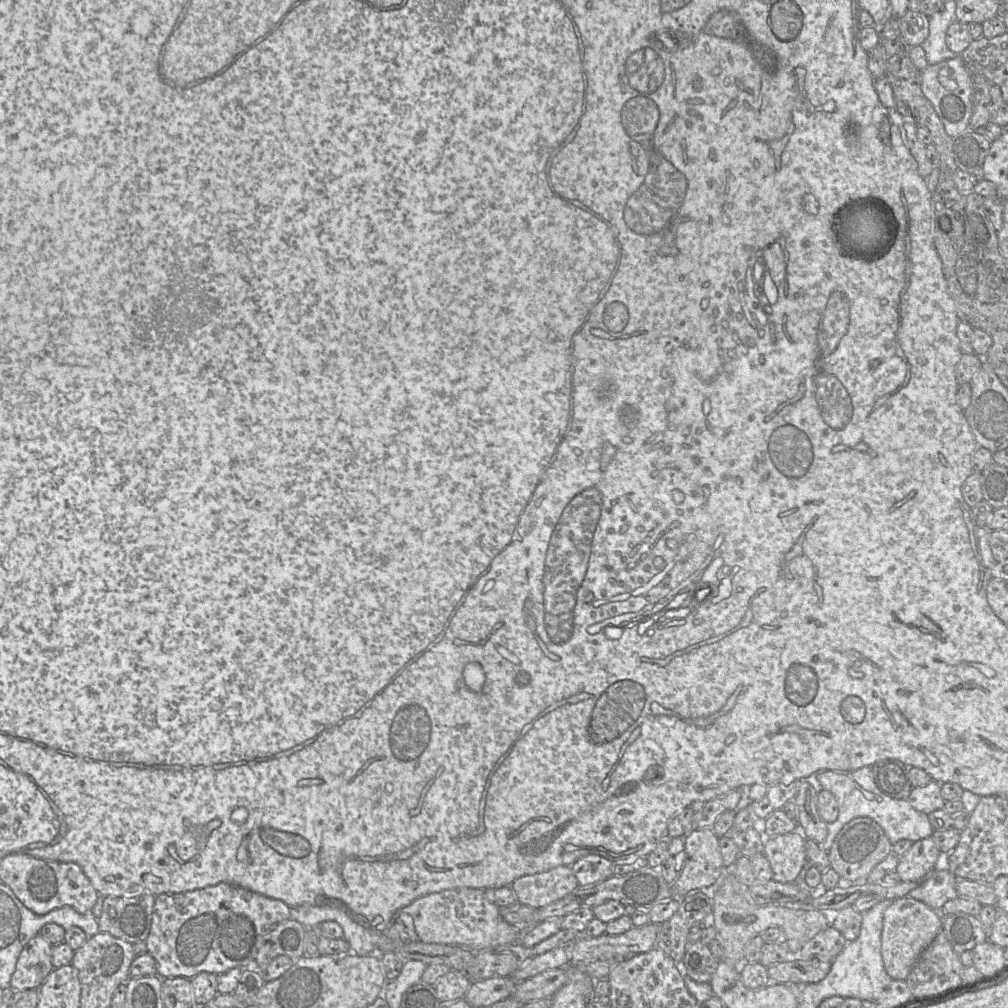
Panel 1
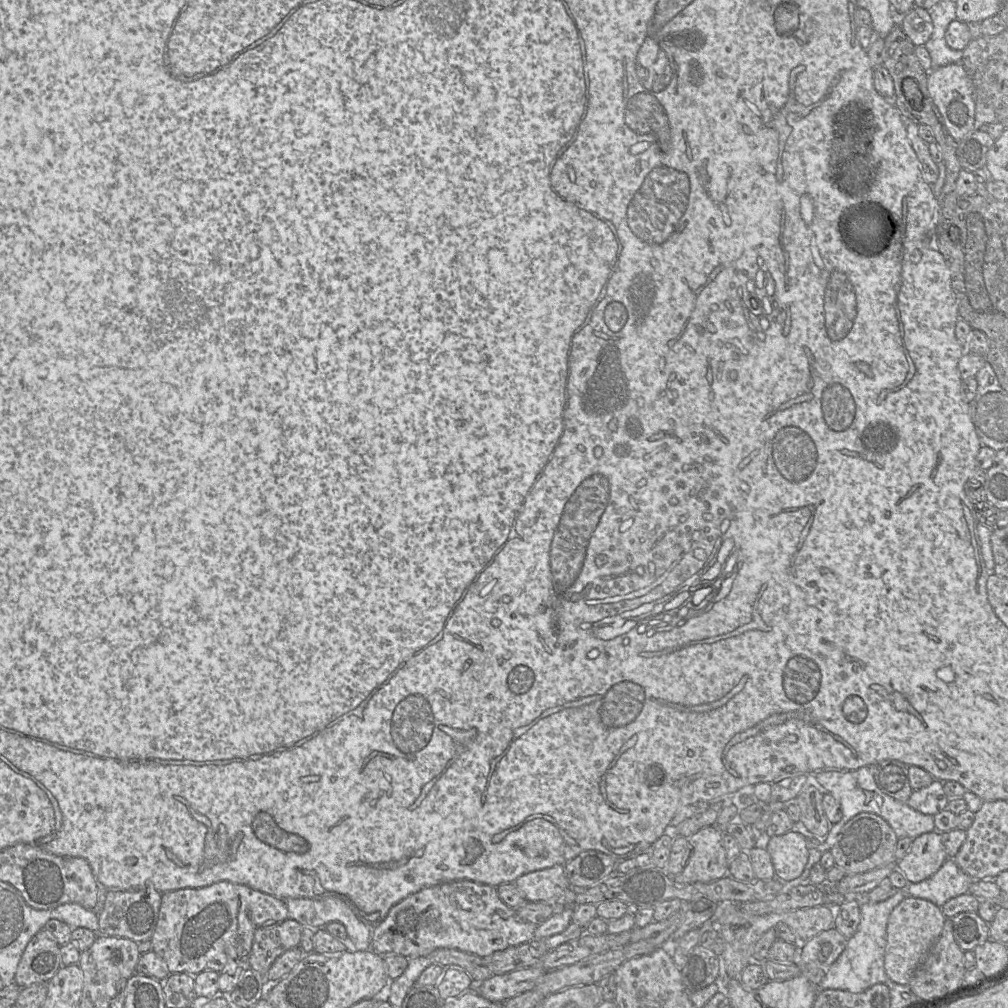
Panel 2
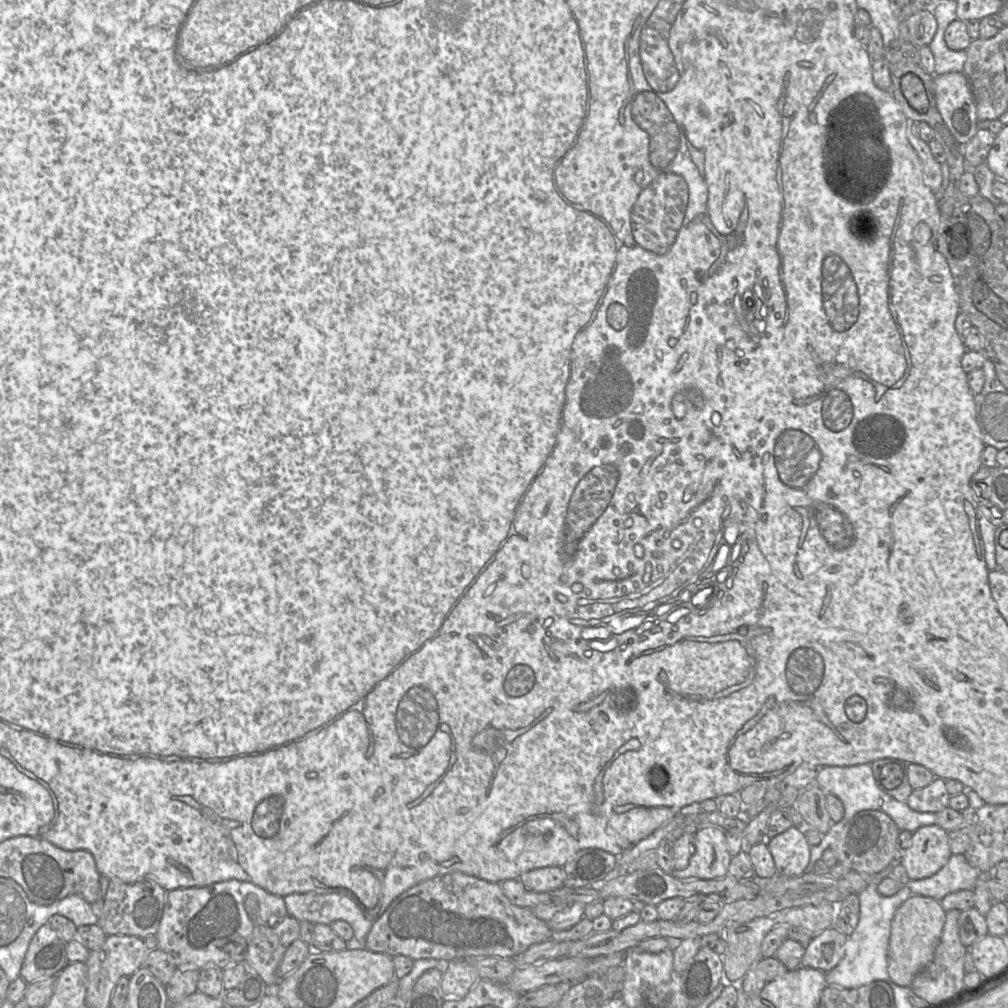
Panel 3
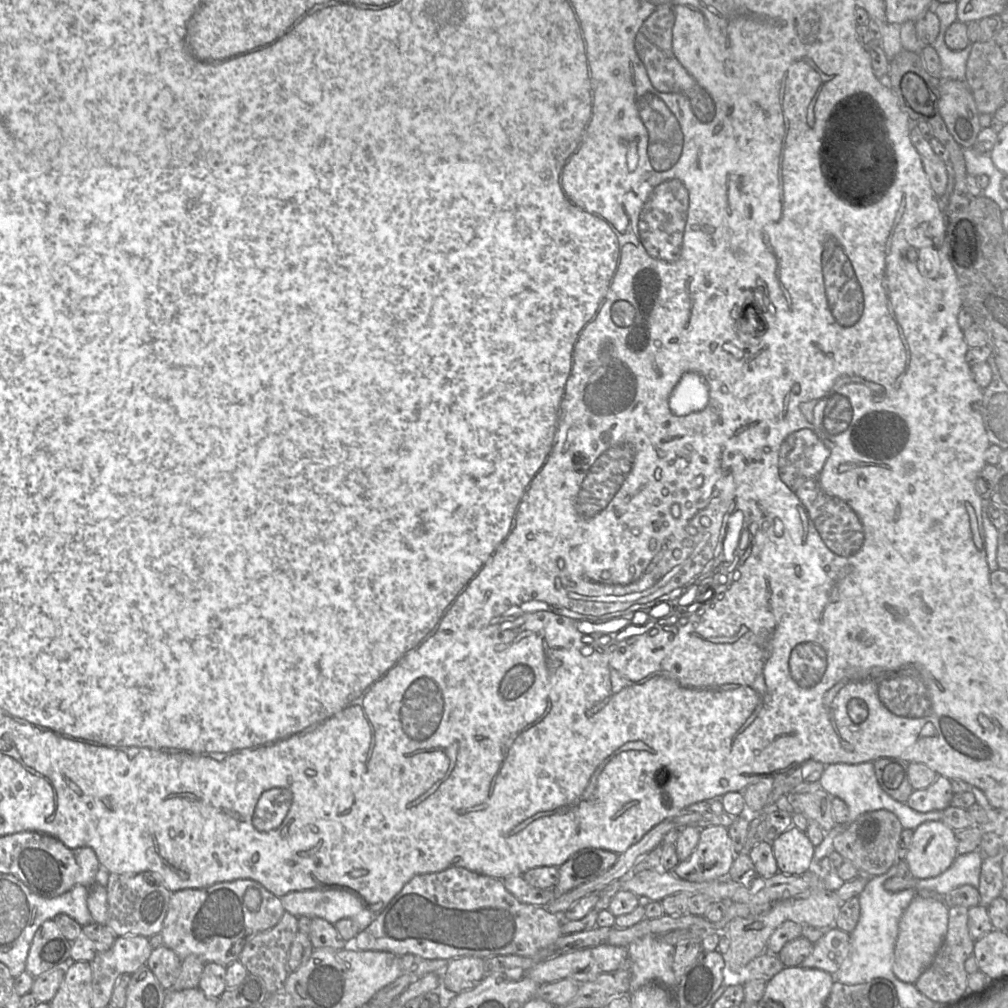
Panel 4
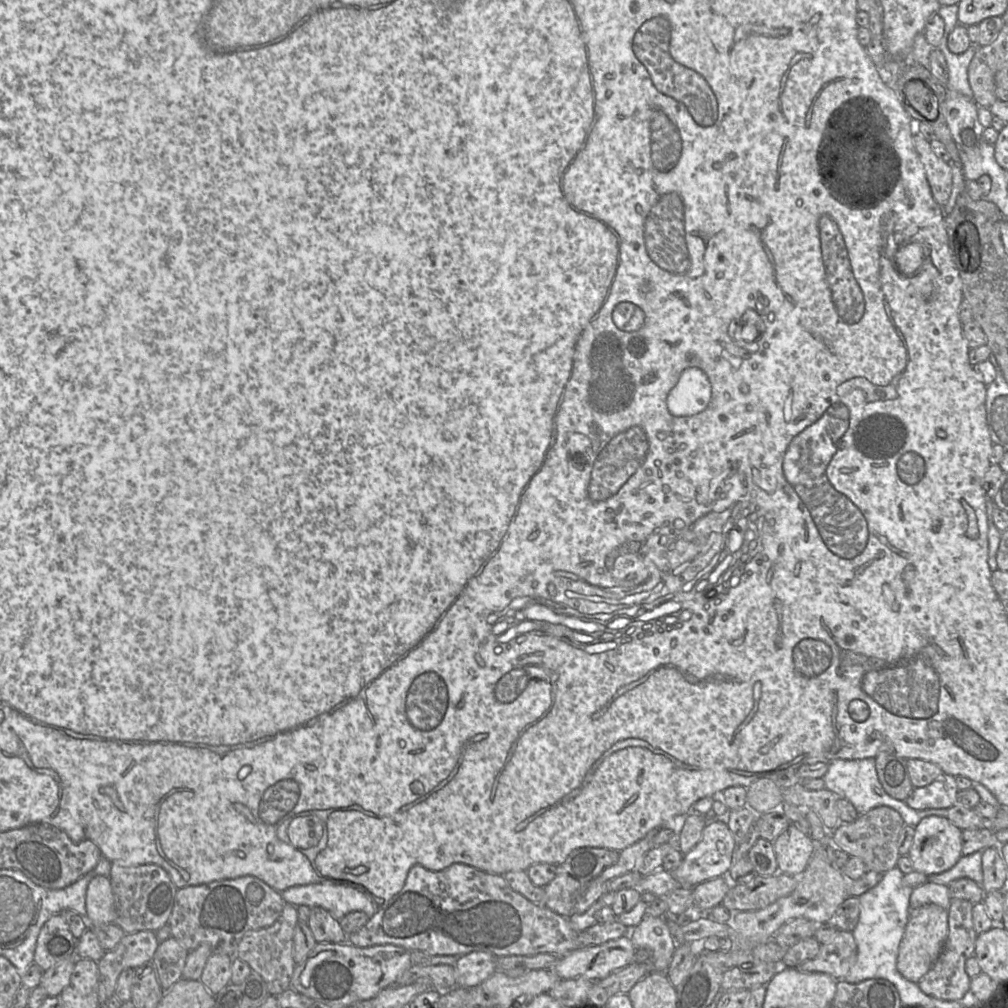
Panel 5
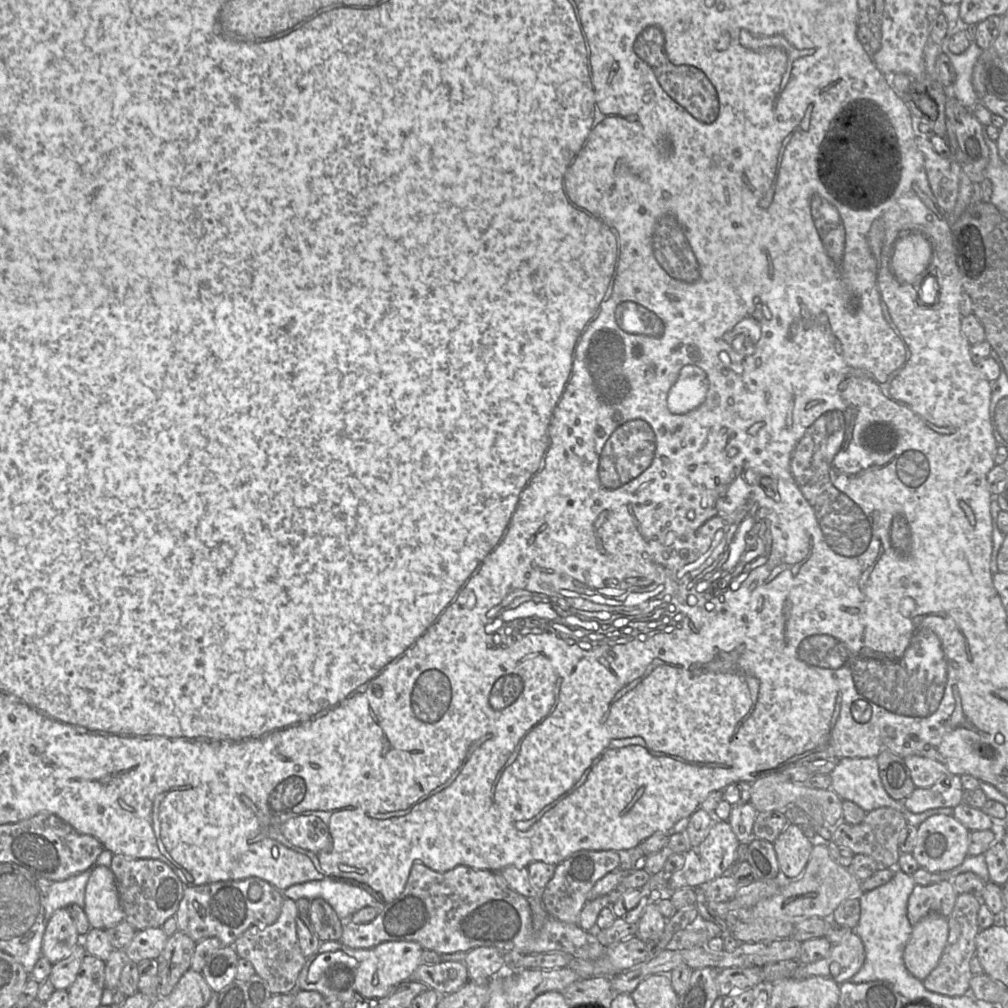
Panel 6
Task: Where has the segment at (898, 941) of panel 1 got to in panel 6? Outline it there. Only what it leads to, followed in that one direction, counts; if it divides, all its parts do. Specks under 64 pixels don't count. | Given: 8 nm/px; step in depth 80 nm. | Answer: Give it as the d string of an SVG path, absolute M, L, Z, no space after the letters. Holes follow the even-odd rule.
M929 913L917 922L906 943L903 961L915 978L923 981L938 964L949 933L948 918Z

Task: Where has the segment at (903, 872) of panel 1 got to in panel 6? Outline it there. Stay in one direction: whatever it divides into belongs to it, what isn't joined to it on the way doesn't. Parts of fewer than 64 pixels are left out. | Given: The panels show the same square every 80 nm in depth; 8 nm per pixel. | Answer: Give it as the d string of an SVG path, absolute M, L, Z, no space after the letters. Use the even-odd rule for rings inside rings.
M934 815L918 826L911 852L919 866L932 873L948 873L968 856L970 831L956 818Z

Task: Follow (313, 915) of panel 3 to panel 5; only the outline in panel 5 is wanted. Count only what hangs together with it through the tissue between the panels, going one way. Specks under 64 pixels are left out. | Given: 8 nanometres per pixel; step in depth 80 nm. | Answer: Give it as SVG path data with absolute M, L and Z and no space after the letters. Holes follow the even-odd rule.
M312 883L280 891L286 903L326 909L340 921L350 912L361 911L371 918L378 907L364 893L339 883Z

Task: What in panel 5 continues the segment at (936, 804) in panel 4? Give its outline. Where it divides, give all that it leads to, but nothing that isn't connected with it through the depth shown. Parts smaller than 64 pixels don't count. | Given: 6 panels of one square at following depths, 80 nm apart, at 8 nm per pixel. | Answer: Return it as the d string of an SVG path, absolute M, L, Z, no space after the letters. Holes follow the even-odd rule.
M942 773L931 784L914 788L905 803L915 810L949 809L957 803L957 793L955 776Z

